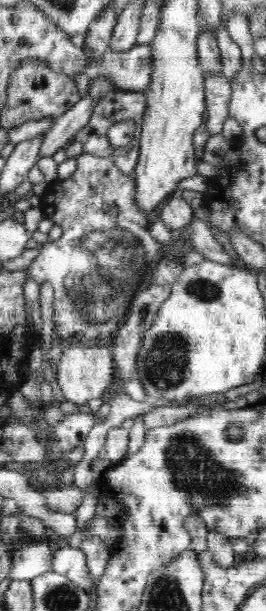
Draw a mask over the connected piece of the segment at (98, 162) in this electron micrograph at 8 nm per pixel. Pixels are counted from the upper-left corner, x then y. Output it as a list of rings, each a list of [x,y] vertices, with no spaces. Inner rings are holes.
[[[83,152],[76,156],[74,160],[76,160],[76,171],[66,179],[57,179],[52,182],[41,195],[38,210],[42,211],[43,217],[50,219],[53,225],[58,224],[62,227],[62,235],[59,239],[46,242],[43,245],[39,254],[32,260],[32,264],[28,267],[28,278],[39,285],[44,282],[50,282],[52,284],[55,291],[54,322],[58,325],[57,331],[60,340],[62,340],[63,347],[70,348],[77,340],[80,340],[80,344],[84,344],[84,346],[88,347],[91,347],[93,344],[98,344],[99,340],[100,344],[109,346],[115,337],[114,333],[120,328],[120,319],[124,319],[124,315],[126,315],[126,311],[130,308],[134,295],[141,289],[142,281],[145,279],[145,276],[147,276],[148,271],[150,271],[150,265],[156,267],[158,259],[165,250],[165,247],[162,246],[158,240],[152,238],[149,228],[150,218],[152,217],[146,217],[146,214],[142,212],[142,208],[136,206],[136,184],[133,175],[128,175],[120,171],[111,159],[90,153]]]

